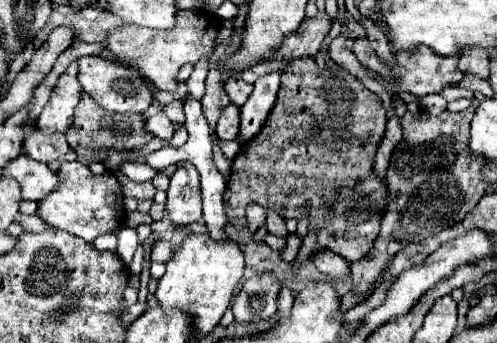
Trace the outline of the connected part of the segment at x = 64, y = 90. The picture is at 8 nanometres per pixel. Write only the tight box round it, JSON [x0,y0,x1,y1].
[36,62,82,134]

